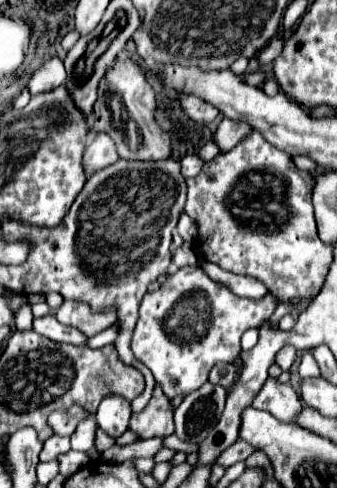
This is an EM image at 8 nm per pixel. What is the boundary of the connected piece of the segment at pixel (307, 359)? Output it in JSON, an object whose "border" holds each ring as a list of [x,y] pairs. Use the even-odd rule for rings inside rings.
{"border":[[[304,353],[304,355],[302,355],[302,361],[300,361],[300,377],[302,377],[302,379],[320,377],[318,363],[314,361],[314,357],[312,357],[310,353]]]}

